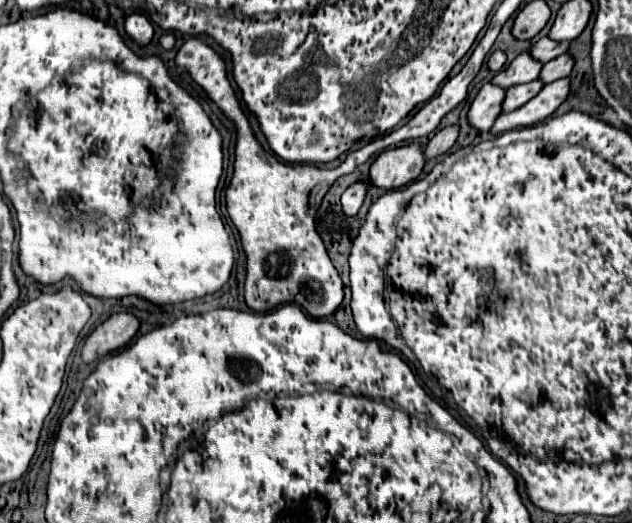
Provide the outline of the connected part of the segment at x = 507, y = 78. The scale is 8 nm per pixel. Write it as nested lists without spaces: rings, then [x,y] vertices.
[[[522,53],[518,55],[506,69],[502,69],[500,73],[494,75],[492,83],[508,89],[512,85],[520,85],[520,83],[530,83],[534,79],[538,79],[538,73],[542,71],[542,65],[540,61],[534,61],[530,57],[530,53]]]

